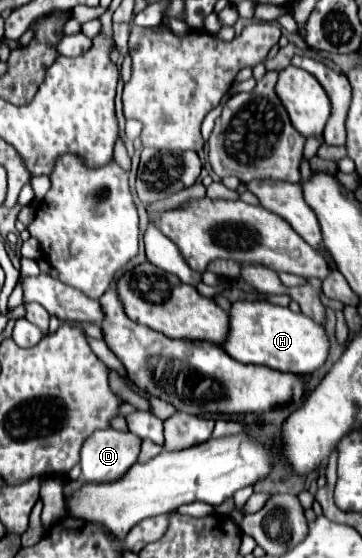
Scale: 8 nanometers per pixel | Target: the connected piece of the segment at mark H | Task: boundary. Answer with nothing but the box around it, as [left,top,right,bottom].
[224,300,330,374]

